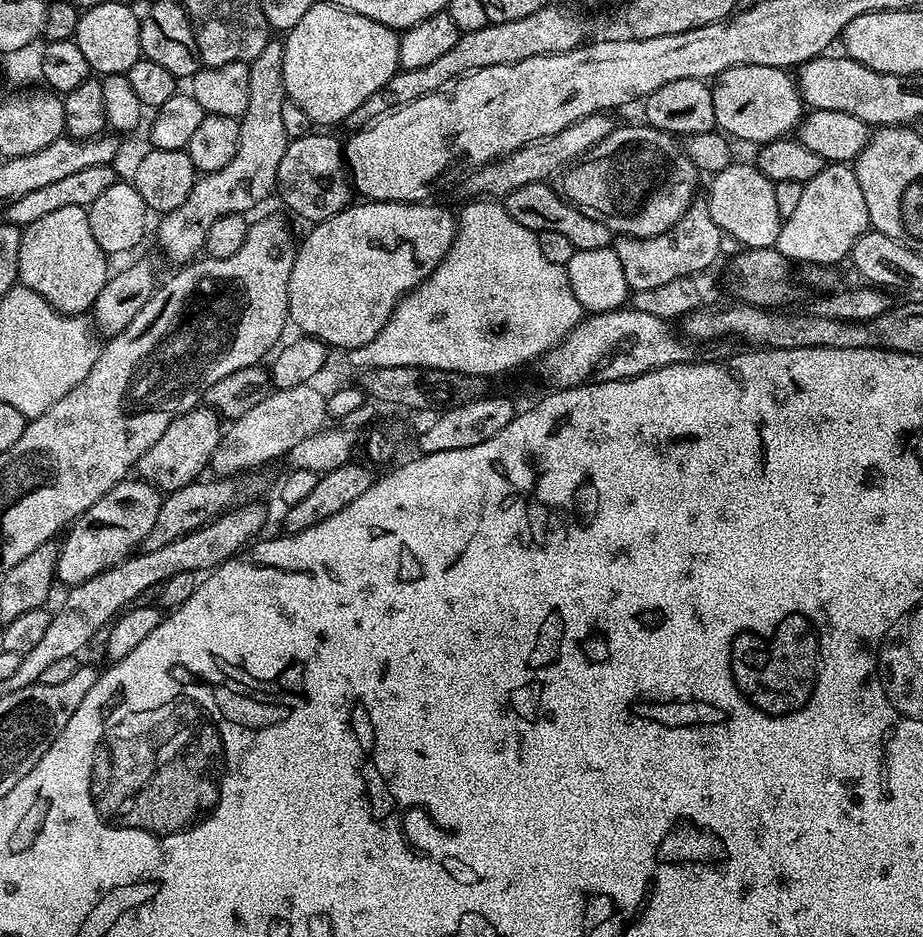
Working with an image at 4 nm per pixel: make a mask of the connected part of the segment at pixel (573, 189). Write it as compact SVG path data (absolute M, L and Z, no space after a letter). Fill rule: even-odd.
M647 123L628 124L625 128L620 126L613 127L610 134L606 134L606 138L602 138L602 142L598 142L598 146L594 146L583 158L576 161L575 164L564 169L562 179L564 179L564 188L562 187L562 195L568 203L579 208L582 214L586 214L591 220L602 222L617 237L637 236L638 238L650 238L657 236L663 232L668 232L678 221L686 214L686 210L697 199L696 187L702 179L701 173L696 168L694 162L688 157L688 153L684 150L684 145L671 132L663 132L657 128L648 127Z

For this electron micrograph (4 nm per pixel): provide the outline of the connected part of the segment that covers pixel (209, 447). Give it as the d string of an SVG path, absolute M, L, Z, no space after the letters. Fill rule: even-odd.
M207 406L194 407L186 414L174 418L170 426L166 426L162 438L158 438L158 442L154 442L154 446L150 446L146 454L142 454L135 471L139 479L145 480L147 484L153 484L164 494L178 490L187 484L197 483L201 479L200 471L209 467L221 435L221 417Z

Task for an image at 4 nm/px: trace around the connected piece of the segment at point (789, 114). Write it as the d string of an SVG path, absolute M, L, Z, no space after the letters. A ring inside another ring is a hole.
M734 66L715 77L711 85L714 98L716 128L733 141L752 140L756 136L756 120L799 121L805 115L806 105L800 98L800 89L793 73L774 66Z

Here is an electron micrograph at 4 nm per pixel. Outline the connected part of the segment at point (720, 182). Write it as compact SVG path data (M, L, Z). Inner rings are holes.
M733 162L730 166L726 166L726 170L715 173L711 177L712 185L708 188L708 197L706 203L710 210L710 218L714 218L714 222L720 227L721 233L725 237L733 236L745 249L749 248L775 248L778 242L778 234L782 218L778 214L778 205L774 199L774 184L770 178L766 178L766 174L762 174L762 170L756 168L755 163L740 164Z

